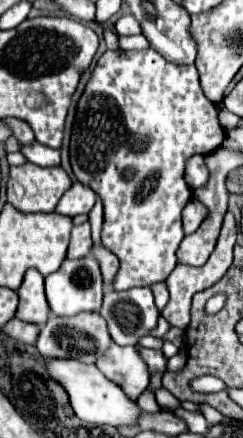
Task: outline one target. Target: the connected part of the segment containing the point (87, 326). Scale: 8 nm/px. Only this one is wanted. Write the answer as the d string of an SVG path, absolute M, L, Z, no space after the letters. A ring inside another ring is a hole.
M80 312L80 314L68 316L68 318L52 314L40 330L36 348L46 358L62 358L62 360L76 358L84 364L94 364L98 358L102 358L106 354L110 344L112 344L112 338L108 334L106 320L98 312Z

